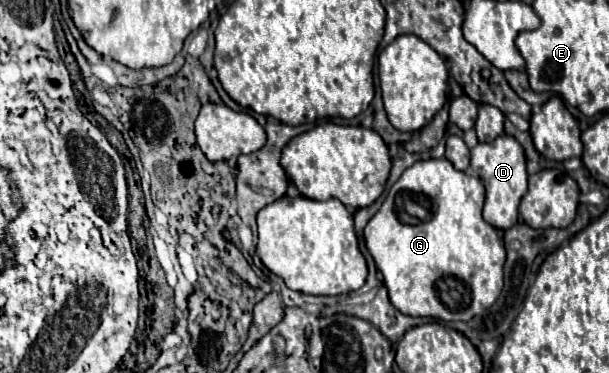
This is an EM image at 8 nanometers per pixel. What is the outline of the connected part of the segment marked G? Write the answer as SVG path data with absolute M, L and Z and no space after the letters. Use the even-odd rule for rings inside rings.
M446 158L420 160L414 162L408 170L404 170L398 182L390 188L376 216L364 228L364 244L384 276L384 286L388 288L390 302L392 306L396 306L396 310L408 316L426 316L444 322L452 322L452 320L466 322L482 314L486 308L490 308L496 302L502 290L502 268L506 260L506 250L498 232L484 222L482 206L484 206L482 182L474 176L468 176L466 172L456 170L452 162L448 162ZM394 192L414 192L434 200L436 206L430 220L418 224L400 222L394 210Z

